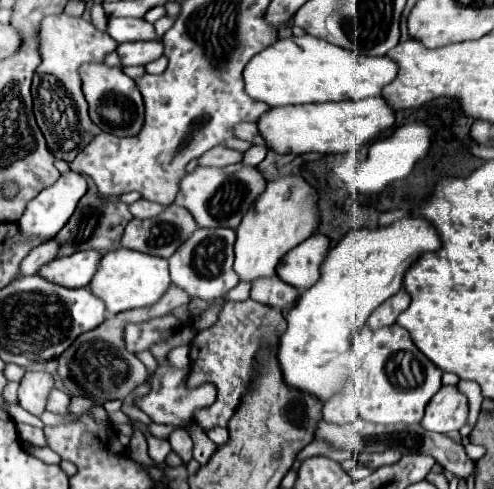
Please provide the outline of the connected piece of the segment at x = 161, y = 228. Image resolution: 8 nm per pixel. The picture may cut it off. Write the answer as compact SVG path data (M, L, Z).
M171 204L161 216L137 220L133 218L123 232L121 248L169 258L195 232L197 224L185 208Z

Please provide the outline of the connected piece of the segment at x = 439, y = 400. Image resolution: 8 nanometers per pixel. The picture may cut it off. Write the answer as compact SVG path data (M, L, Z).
M441 386L441 390L429 400L421 426L431 432L449 434L467 422L467 412L467 396L461 394L457 386Z

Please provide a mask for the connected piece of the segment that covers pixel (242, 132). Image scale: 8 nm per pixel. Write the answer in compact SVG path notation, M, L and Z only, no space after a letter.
M237 124L237 126L233 126L233 136L241 138L241 140L247 140L251 144L261 144L263 142L263 138L257 132L255 124Z

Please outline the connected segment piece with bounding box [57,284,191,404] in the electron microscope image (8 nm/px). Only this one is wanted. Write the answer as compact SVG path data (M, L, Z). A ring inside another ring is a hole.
M171 284L171 288L165 292L165 296L161 296L153 306L145 306L145 308L137 308L137 310L129 310L129 312L121 312L117 316L107 318L101 326L97 326L95 330L81 334L59 358L59 376L63 380L63 384L67 386L71 396L83 396L83 398L91 398L95 402L107 402L107 400L123 400L127 396L131 396L133 388L139 386L141 382L147 380L147 368L139 362L137 356L125 352L123 348L123 324L127 322L143 322L149 318L157 318L157 316L165 316L167 312L189 304L189 294L183 288L177 288L175 284Z

